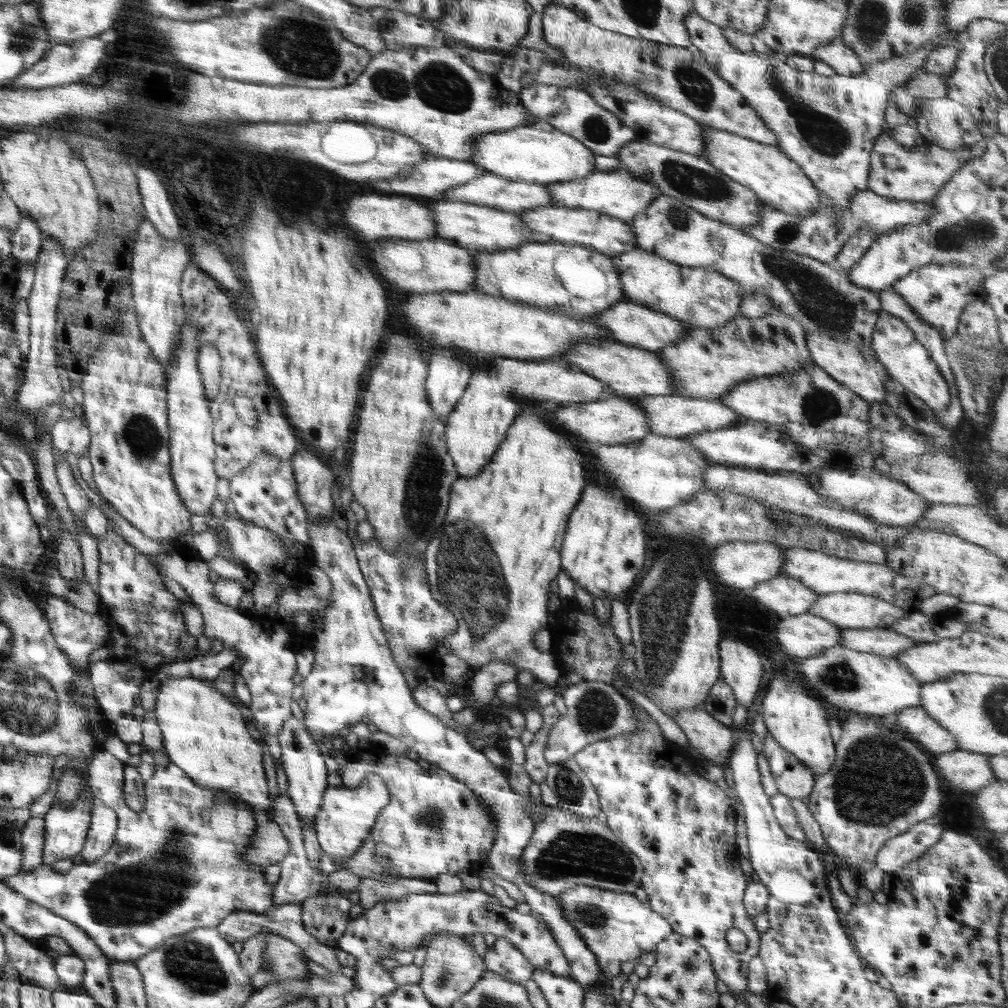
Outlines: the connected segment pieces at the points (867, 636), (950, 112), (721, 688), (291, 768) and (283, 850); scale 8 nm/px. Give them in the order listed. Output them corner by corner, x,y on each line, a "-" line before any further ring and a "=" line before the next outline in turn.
873,628
873,629
842,629
840,644
852,650
867,653
876,653
883,657
894,657
902,650
914,648
920,644
894,629
=
948,96
934,99
922,98
922,103
918,103
915,122
914,126
924,137
926,143
948,150
966,150
968,146
972,146
984,139
968,108
=
719,678
712,688
708,697
704,699
704,708
707,714
713,716
721,724
731,727
733,715
736,708
736,699
732,693
732,687
728,686
722,678
=
293,716
284,722
277,736
282,748
282,767
288,777
289,798
298,811
300,824
304,821
304,825
314,825
318,807
322,805
322,796
328,786
328,770
320,746
312,739
305,724
=
269,819
258,824
250,844
242,860
263,868
280,863
290,851
290,843
280,825

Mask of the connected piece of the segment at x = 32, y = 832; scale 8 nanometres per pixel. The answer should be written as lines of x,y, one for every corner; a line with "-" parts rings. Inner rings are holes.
44,815
30,817
22,831
21,841
24,848
23,866
20,872
26,873
42,865
45,847

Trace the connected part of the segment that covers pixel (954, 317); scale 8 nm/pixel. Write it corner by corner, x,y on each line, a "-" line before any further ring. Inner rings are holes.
930,264
910,272
906,277
896,281
892,287
928,325
932,325
944,338
948,338
957,334
960,315
966,306
977,301
986,301
986,279
973,265

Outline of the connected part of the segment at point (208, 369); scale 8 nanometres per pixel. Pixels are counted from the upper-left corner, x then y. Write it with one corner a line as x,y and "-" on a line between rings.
212,343
202,345
197,356
198,371
202,376
204,391
207,400
210,402
219,393
221,385
221,364
222,357
218,353
218,347

